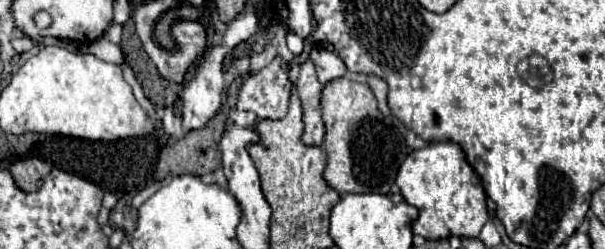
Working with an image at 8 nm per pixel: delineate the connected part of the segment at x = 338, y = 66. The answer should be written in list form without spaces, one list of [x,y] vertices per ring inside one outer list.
[[[316,46],[310,54],[314,66],[316,66],[316,74],[318,74],[318,80],[322,84],[334,80],[334,78],[342,78],[348,74],[348,68],[346,64],[340,60],[340,56],[336,56],[334,52],[328,52],[326,48],[320,48]]]

